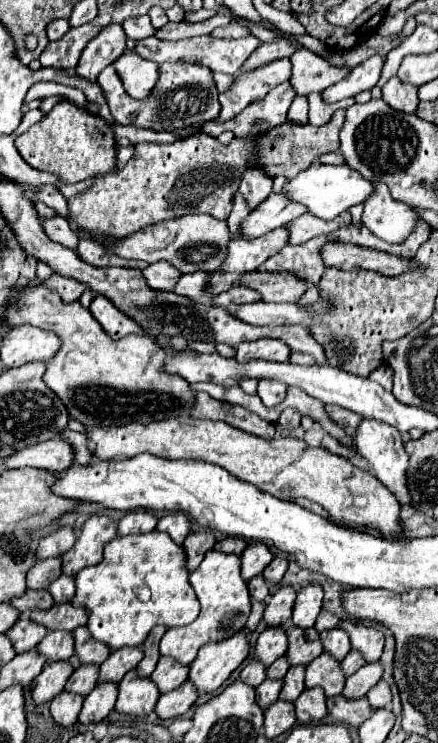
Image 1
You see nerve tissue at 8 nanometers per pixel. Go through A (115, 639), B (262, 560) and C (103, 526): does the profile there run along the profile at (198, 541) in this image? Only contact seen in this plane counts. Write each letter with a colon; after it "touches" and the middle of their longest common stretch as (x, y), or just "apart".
A: touches (185, 559)
B: apart
C: apart

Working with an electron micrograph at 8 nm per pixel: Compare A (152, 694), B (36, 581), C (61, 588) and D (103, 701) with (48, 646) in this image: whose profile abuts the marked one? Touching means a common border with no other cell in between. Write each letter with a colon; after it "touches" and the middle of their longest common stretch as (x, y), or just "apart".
A: apart
B: apart
C: apart
D: apart

